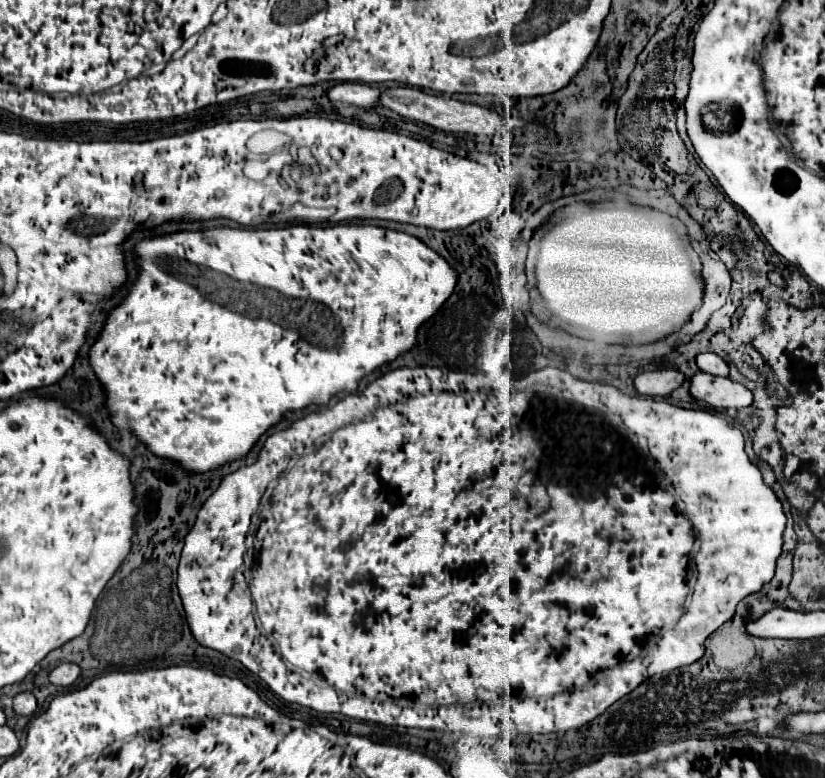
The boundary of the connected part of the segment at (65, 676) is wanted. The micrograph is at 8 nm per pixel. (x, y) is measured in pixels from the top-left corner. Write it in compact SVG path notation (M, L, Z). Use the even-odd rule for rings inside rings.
M61 663L59 667L55 667L49 673L49 679L51 679L51 683L55 683L59 687L69 687L79 675L81 675L81 667L79 665L75 665L75 663Z

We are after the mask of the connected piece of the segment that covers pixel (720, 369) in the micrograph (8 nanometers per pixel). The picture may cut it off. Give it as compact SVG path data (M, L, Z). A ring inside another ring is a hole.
M701 353L701 355L697 355L697 365L699 365L701 371L711 373L711 375L721 375L721 377L729 375L727 363L715 353Z

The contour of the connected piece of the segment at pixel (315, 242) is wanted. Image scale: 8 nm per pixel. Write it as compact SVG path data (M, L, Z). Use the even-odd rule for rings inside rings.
M297 225L287 229L215 229L215 231L185 231L167 237L143 239L137 245L139 277L133 283L123 303L111 311L103 333L91 347L89 357L95 375L107 391L107 407L113 415L113 423L129 429L141 443L155 455L175 459L189 471L209 471L231 459L245 457L255 441L287 411L303 409L311 403L327 403L337 391L355 391L357 381L369 375L375 367L393 361L403 351L409 351L417 341L417 329L423 321L437 313L443 301L451 295L457 283L457 273L449 263L419 239L371 225ZM193 369L211 371L207 383L193 379Z

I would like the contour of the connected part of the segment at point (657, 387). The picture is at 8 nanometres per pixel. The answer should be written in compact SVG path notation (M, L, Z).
M659 369L659 371L637 375L635 389L639 395L645 395L645 397L667 397L677 387L681 387L683 381L685 381L685 375L681 371Z

